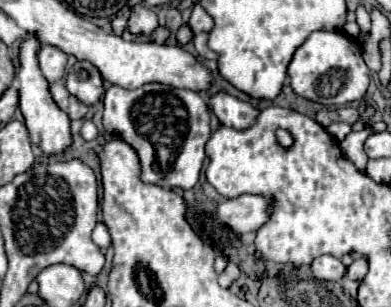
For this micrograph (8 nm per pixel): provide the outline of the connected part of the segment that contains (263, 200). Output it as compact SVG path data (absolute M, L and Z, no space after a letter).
M241 195L227 199L217 207L217 217L229 225L235 233L255 233L263 223L267 223L273 207L273 199L265 195Z

